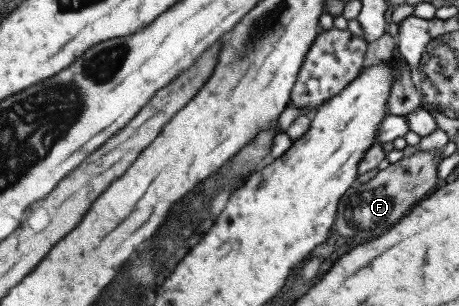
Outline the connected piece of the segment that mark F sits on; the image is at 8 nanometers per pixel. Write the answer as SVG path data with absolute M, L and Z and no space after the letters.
M417 149L409 157L389 163L385 169L378 171L375 176L365 183L354 182L338 198L335 215L335 232L339 236L355 238L359 244L369 242L381 234L385 234L397 220L406 214L425 194L433 192L439 184L437 165L441 149L424 151Z

